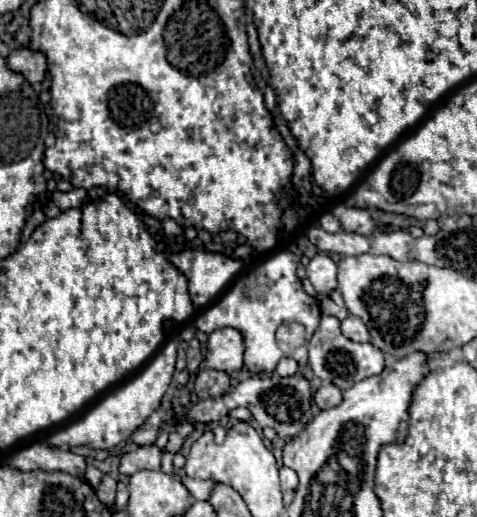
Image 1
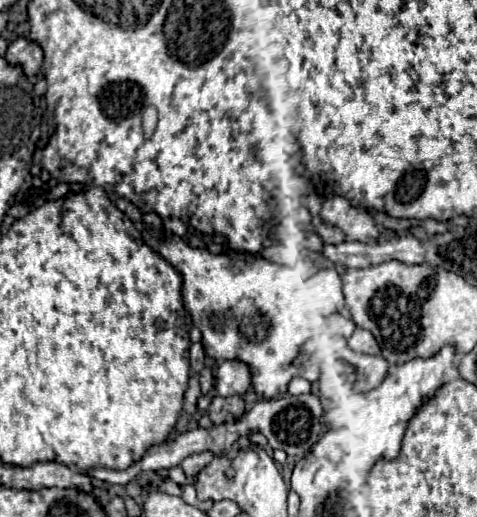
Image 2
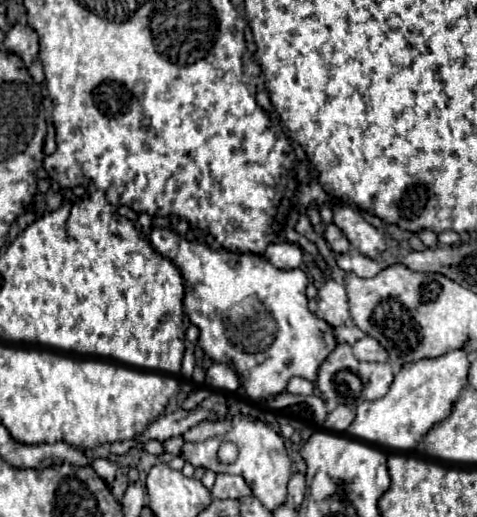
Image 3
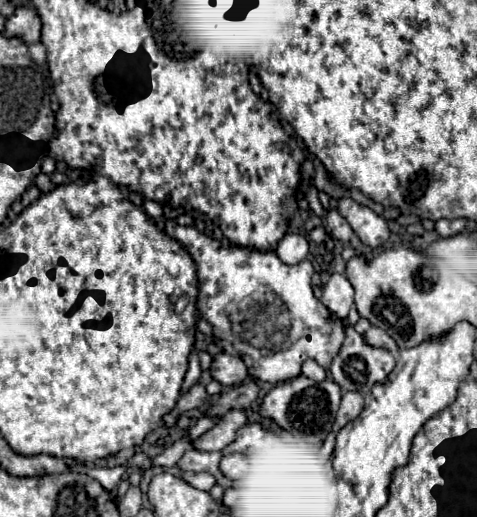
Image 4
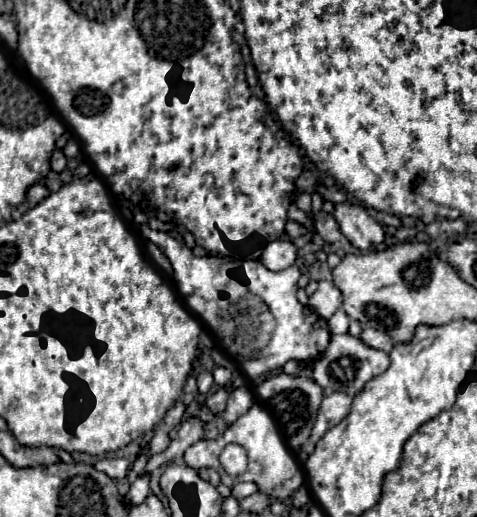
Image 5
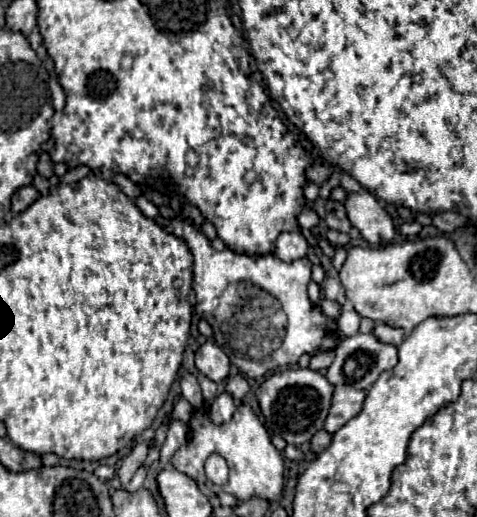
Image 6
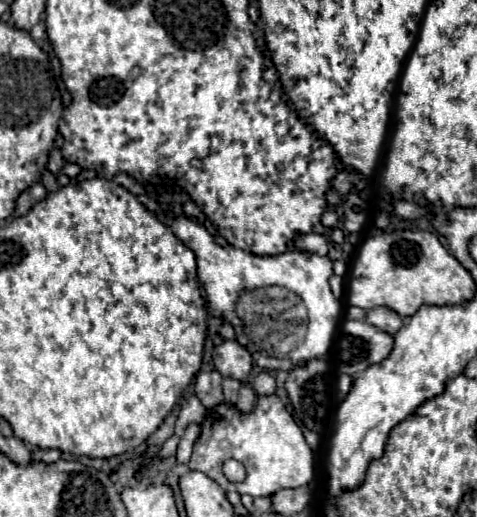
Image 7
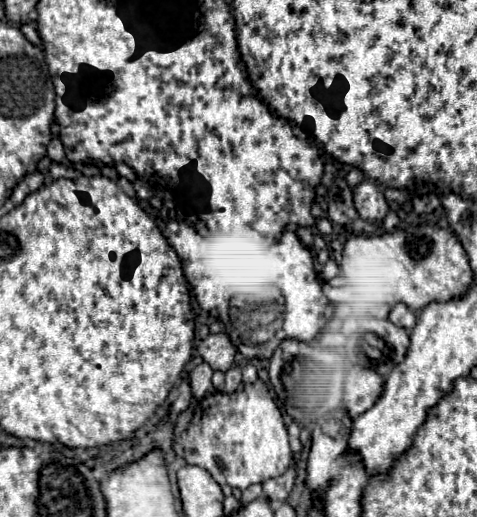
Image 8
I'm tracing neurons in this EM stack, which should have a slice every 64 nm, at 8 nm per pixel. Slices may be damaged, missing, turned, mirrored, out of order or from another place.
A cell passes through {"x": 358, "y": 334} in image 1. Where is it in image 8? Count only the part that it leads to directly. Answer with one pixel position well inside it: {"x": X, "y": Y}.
{"x": 401, "y": 315}

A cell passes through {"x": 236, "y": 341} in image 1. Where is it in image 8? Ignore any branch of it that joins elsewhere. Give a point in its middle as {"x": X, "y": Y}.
{"x": 216, "y": 349}

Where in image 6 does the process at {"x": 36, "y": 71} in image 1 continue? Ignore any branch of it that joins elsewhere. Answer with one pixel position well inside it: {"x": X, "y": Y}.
{"x": 21, "y": 16}

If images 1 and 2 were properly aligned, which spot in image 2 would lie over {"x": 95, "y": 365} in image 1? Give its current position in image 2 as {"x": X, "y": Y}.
{"x": 78, "y": 350}

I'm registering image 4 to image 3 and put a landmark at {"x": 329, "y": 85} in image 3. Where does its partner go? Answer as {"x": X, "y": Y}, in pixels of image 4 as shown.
{"x": 320, "y": 76}

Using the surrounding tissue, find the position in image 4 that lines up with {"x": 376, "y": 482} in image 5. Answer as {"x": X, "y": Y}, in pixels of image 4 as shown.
{"x": 389, "y": 478}

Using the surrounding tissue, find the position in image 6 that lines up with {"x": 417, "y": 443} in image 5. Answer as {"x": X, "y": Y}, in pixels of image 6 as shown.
{"x": 424, "y": 435}

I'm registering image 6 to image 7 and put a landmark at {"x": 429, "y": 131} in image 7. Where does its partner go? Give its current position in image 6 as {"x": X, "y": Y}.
{"x": 454, "y": 137}

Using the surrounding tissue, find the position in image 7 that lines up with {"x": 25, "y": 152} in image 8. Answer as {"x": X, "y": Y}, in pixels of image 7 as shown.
{"x": 28, "y": 157}

